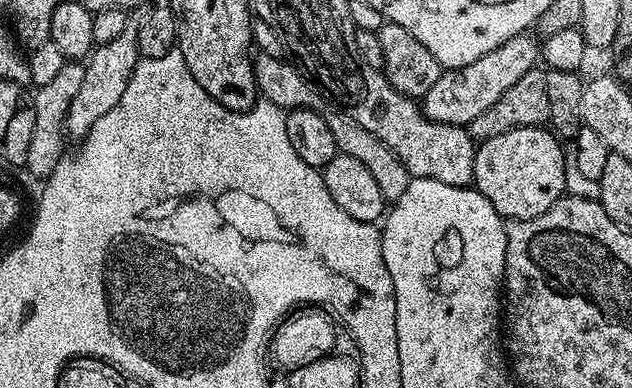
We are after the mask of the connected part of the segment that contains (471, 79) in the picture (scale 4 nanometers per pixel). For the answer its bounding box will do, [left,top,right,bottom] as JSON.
[419,32,539,127]

